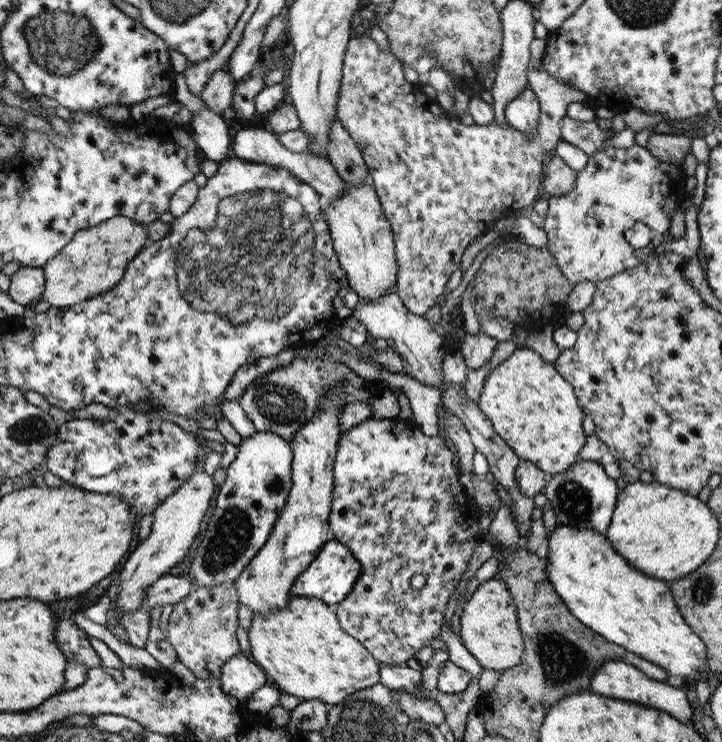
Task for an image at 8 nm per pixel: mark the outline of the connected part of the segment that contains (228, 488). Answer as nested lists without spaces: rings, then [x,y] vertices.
[[[257,430],[237,447],[237,455],[227,468],[226,479],[219,486],[214,511],[207,520],[206,533],[188,567],[187,576],[194,580],[196,588],[235,582],[266,544],[293,486],[293,452],[291,444],[284,438]]]

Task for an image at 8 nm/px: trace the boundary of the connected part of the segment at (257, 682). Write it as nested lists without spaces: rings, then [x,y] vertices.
[[[242,652],[222,665],[221,674],[220,683],[225,694],[243,701],[269,681],[264,669]]]

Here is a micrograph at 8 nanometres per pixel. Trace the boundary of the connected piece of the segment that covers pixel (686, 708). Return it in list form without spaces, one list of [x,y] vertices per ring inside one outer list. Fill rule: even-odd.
[[[623,660],[604,662],[602,668],[592,676],[590,684],[593,693],[596,692],[596,694],[602,694],[602,696],[612,696],[612,698],[618,698],[618,700],[638,702],[642,706],[661,710],[662,713],[676,718],[683,724],[693,726],[693,709],[692,704],[688,701],[686,691],[682,688],[674,688],[674,686],[669,685],[665,681],[648,678],[642,670]]]

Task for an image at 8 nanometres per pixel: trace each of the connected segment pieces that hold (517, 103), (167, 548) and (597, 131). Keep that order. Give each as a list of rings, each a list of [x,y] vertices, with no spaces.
[[[526,87],[505,108],[505,120],[528,137],[536,135],[536,123],[540,118],[540,107],[536,94]]]
[[[200,466],[153,512],[153,527],[149,536],[135,547],[130,558],[123,563],[123,569],[120,572],[120,593],[116,600],[115,612],[116,620],[120,625],[124,626],[122,624],[124,613],[132,613],[142,605],[142,601],[146,599],[146,587],[164,577],[174,564],[178,564],[184,558],[190,544],[200,532],[200,522],[206,516],[206,510],[210,508],[210,501],[214,491],[216,492],[215,486],[213,476],[206,473]]]
[[[566,115],[560,123],[561,138],[570,144],[576,145],[587,155],[593,155],[602,151],[602,146],[610,142],[610,138],[616,136],[612,130],[608,132],[600,128],[600,125],[594,121],[578,121]]]

